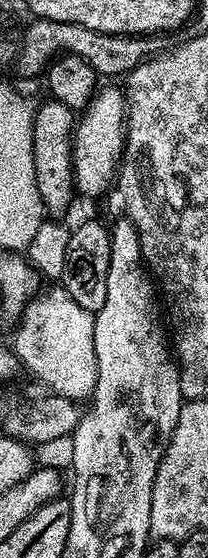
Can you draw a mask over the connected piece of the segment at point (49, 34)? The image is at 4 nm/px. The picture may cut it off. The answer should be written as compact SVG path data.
M35 18L34 24L21 36L20 50L16 60L16 71L22 75L41 76L47 70L48 64L55 57L65 53L75 55L88 65L92 65L95 75L119 75L125 77L143 59L163 50L164 43L158 37L143 37L140 35L105 35L92 29L84 29L84 25L65 23L64 21L48 21Z

